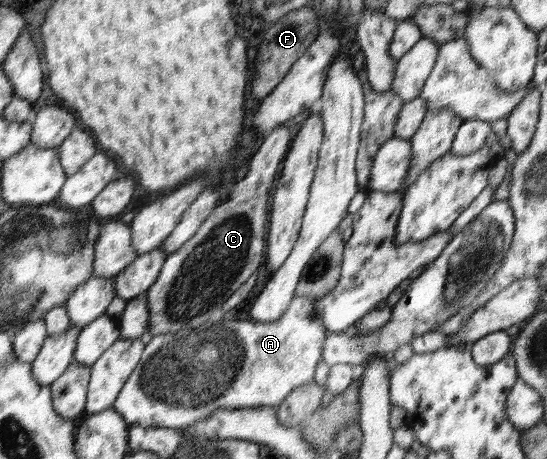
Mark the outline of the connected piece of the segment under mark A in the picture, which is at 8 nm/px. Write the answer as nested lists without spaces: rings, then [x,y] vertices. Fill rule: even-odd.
[[[296,295],[284,316],[276,322],[207,321],[200,327],[188,327],[176,333],[147,338],[140,367],[135,368],[136,375],[132,375],[132,379],[127,379],[124,391],[120,390],[112,408],[120,412],[130,426],[178,430],[211,417],[217,409],[278,406],[293,389],[313,379],[323,357],[328,332],[316,314],[318,299]]]

